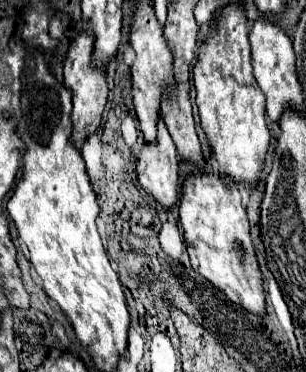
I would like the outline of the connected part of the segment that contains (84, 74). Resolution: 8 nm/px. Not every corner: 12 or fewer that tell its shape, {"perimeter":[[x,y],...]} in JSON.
{"perimeter":[[79,33],[63,63],[73,91],[71,141],[83,147],[101,125],[103,71],[91,69],[93,33]]}

